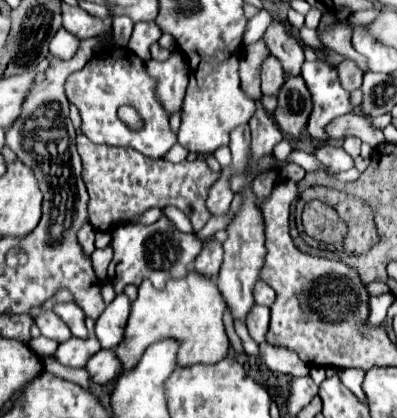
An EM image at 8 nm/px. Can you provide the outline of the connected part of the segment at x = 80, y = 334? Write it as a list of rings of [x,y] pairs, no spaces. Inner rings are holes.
[[[56,304],[54,312],[68,324],[68,328],[72,330],[72,334],[76,338],[88,338],[86,326],[84,326],[84,312],[82,308],[78,308],[76,304]]]

